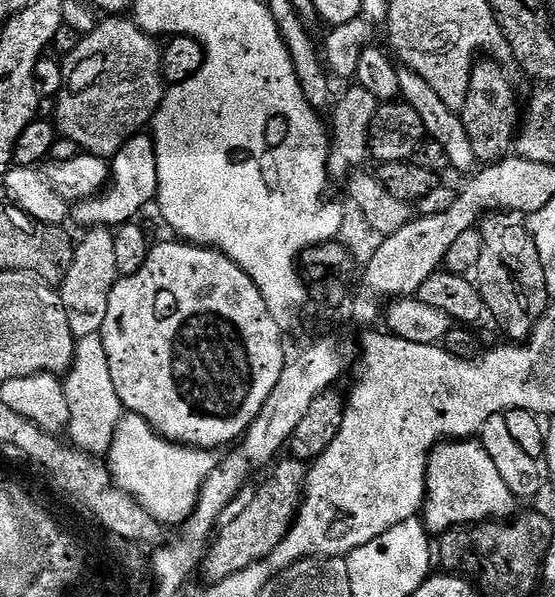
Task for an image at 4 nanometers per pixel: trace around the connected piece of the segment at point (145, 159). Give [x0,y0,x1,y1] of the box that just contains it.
[70,132,158,229]

